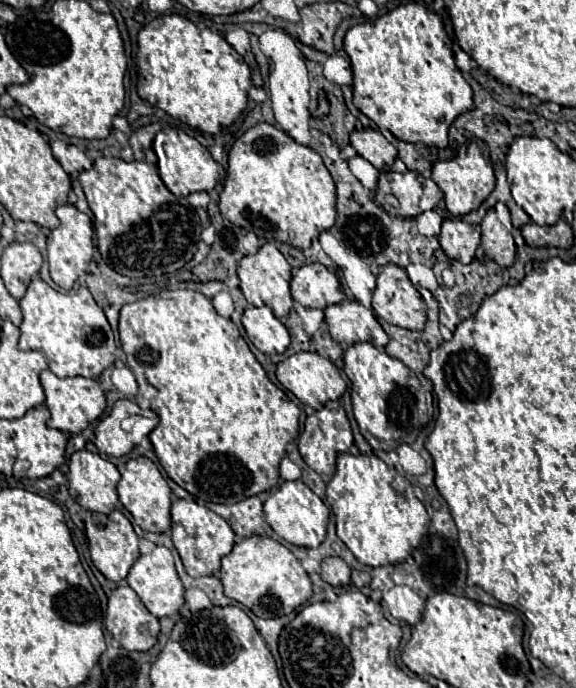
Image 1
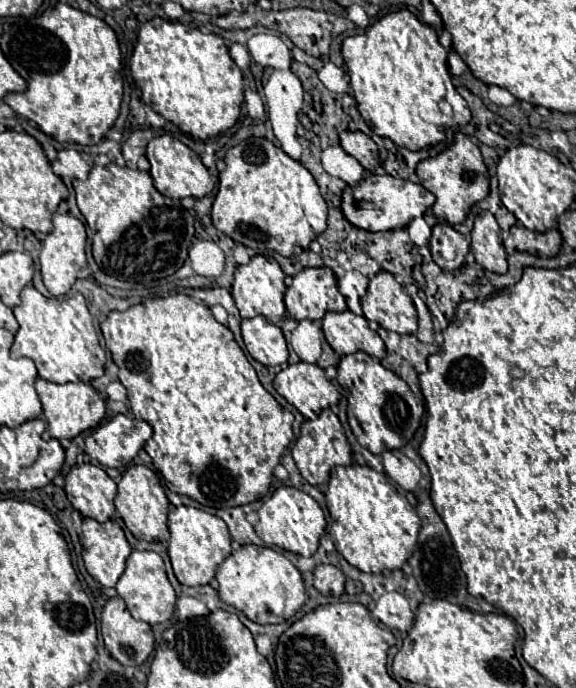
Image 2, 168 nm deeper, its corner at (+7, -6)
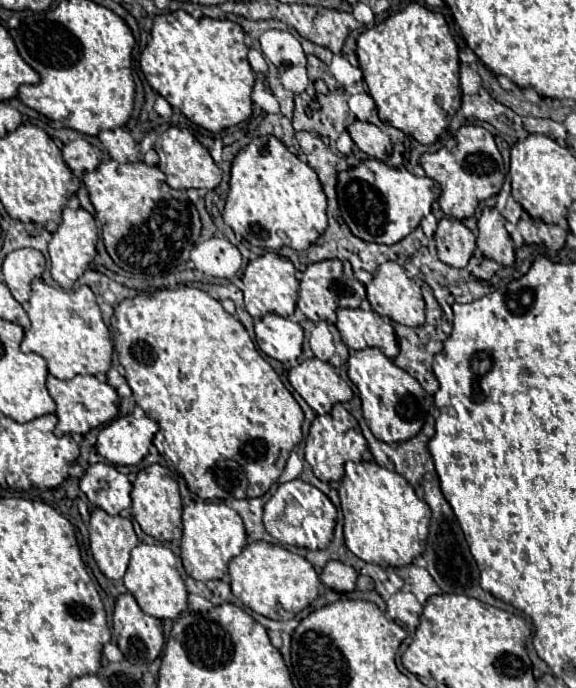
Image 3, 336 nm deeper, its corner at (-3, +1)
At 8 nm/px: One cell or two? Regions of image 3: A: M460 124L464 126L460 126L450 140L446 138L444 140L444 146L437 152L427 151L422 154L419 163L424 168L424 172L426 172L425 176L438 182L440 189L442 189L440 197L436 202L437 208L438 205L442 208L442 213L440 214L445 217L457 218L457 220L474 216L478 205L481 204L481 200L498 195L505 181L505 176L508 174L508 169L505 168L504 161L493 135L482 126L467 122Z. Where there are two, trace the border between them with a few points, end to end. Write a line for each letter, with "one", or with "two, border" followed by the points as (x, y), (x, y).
A: one

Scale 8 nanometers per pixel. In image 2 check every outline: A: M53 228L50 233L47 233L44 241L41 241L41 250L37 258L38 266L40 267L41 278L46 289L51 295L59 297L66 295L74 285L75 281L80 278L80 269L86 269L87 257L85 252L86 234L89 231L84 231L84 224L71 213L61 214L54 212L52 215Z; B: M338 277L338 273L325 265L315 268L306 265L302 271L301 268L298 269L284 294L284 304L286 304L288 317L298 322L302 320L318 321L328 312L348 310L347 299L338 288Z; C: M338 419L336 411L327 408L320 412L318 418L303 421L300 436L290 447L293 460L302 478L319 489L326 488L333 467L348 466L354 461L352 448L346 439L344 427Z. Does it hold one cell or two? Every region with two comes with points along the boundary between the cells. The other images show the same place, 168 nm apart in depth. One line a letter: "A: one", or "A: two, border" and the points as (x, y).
A: one
B: one
C: one

